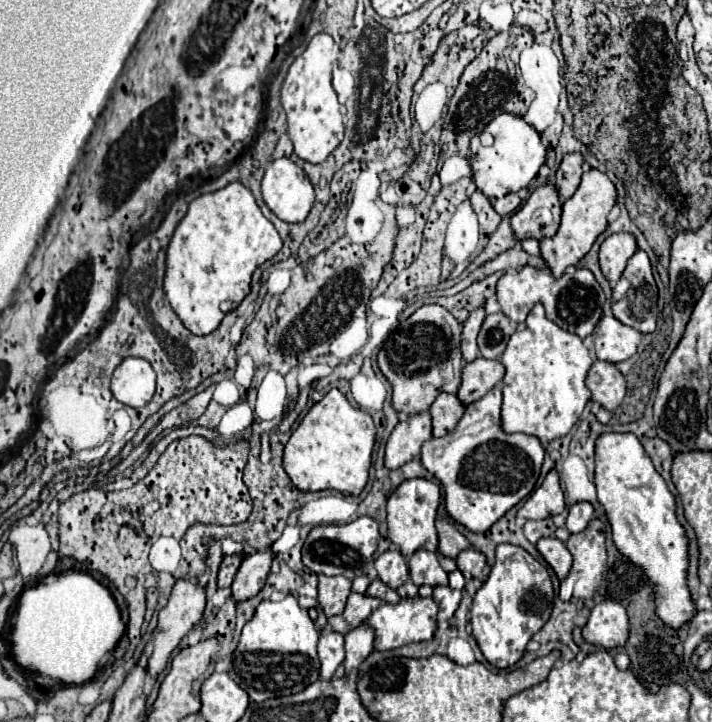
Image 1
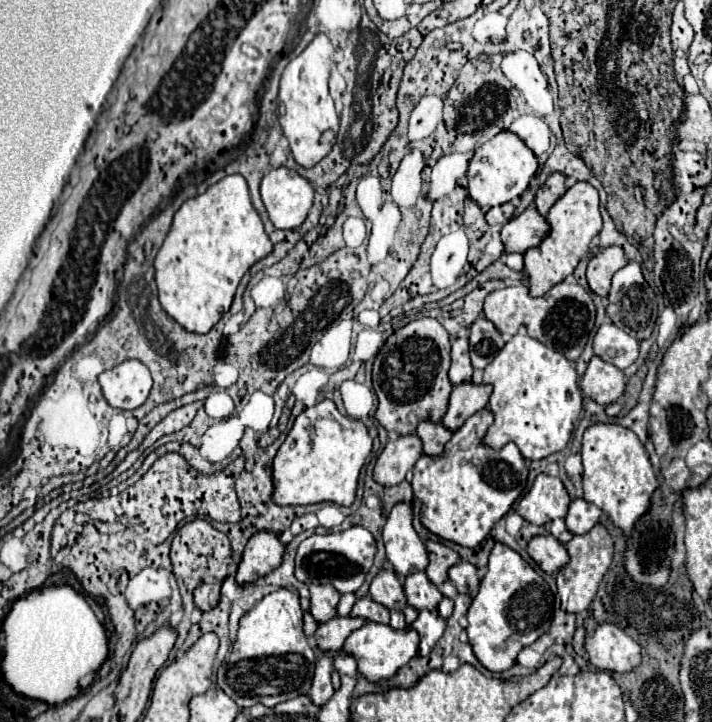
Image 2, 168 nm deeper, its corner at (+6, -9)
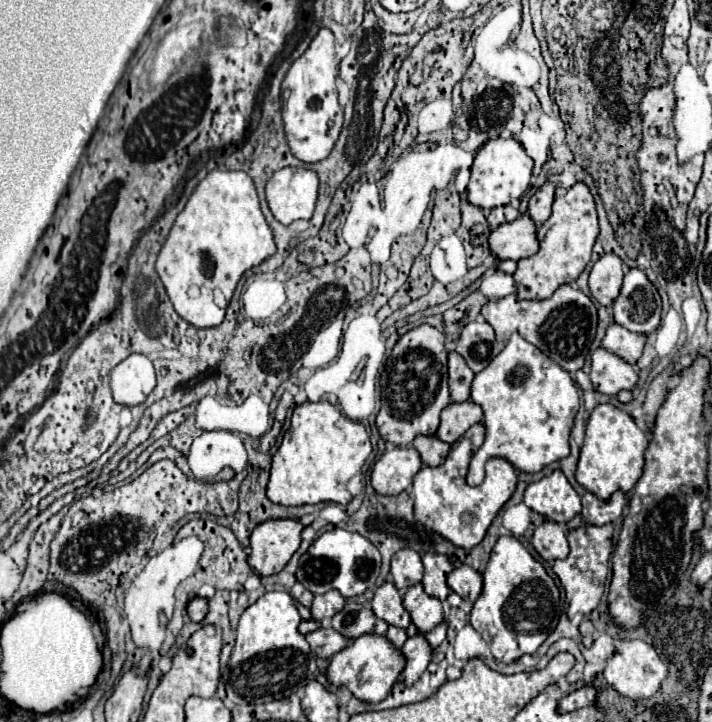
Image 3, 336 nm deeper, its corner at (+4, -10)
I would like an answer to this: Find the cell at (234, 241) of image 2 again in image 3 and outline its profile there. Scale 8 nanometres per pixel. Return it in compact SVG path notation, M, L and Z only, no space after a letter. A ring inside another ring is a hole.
M212 170L192 192L188 204L178 214L170 234L158 252L156 272L174 304L174 310L196 328L212 328L224 320L226 304L232 298L232 292L246 270L268 260L276 252L274 236L270 226L264 220L264 214L258 204L256 188L252 178L240 170ZM218 290L222 290L222 304L218 302Z

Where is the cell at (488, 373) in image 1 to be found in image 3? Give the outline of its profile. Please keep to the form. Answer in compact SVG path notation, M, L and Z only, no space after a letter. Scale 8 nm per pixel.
M460 402L460 404L448 404L444 410L442 410L442 420L440 420L440 428L436 432L436 436L442 440L442 442L448 442L448 444L454 444L460 436L464 436L464 432L482 422L482 408L474 402Z

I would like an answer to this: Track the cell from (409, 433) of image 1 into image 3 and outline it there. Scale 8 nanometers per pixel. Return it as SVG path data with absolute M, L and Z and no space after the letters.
M390 446L372 468L372 488L384 496L398 496L412 484L420 468L422 460L414 448Z

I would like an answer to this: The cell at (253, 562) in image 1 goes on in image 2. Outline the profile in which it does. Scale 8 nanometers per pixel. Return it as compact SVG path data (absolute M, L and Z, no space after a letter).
M268 531L256 533L244 549L242 563L238 565L236 571L236 583L248 585L268 575L272 569L276 569L282 563L282 555L284 555L284 547L276 533L268 533Z

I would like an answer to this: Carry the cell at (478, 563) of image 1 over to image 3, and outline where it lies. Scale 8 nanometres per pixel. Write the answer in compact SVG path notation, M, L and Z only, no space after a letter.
M466 564L454 568L448 576L448 586L464 600L476 600L482 592L482 574Z

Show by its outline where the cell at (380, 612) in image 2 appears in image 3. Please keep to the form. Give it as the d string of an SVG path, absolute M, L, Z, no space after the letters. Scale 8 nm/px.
M346 602L346 606L336 616L332 616L332 628L346 638L358 638L362 634L382 636L386 634L388 624L374 616L368 602L364 604Z

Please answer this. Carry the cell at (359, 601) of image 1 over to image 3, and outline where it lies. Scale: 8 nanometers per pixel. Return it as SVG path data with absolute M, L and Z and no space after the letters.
M320 628L316 632L310 632L306 636L306 640L308 640L312 652L320 658L330 658L348 644L348 640L332 628Z

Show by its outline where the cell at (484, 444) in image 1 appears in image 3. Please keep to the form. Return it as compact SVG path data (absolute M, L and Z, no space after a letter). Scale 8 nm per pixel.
M474 424L460 440L456 440L448 452L448 458L442 466L436 468L422 468L414 476L412 486L412 498L414 498L414 516L418 522L422 522L426 528L442 534L446 540L450 540L454 546L460 548L474 548L482 542L488 526L496 518L498 510L506 504L506 500L512 496L516 488L518 474L502 458L492 458L486 464L486 478L480 486L468 486L466 484L466 472L472 454L478 450L478 440L484 440L484 426Z

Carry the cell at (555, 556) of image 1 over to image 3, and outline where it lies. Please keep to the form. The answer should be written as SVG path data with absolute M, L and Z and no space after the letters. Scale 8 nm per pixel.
M544 520L532 536L532 546L540 554L540 558L552 562L558 558L568 556L568 542L566 542L566 528L552 520Z

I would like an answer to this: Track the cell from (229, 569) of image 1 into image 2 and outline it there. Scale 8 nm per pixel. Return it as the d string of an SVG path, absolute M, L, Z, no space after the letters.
M220 581L216 583L204 583L200 585L196 591L194 591L194 601L196 601L196 607L202 609L202 611L210 611L218 605L218 599L220 599Z

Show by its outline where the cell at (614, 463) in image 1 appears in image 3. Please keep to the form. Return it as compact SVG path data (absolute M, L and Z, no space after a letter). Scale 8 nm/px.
M598 404L586 424L586 436L580 448L580 460L576 468L576 480L602 500L608 500L616 490L630 492L640 478L640 472L644 472L646 448L648 438L628 412L612 404Z

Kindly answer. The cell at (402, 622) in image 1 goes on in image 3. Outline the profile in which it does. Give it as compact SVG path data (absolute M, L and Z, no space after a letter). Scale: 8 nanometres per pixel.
M364 634L360 638L354 638L344 650L340 650L336 656L330 658L326 676L332 686L348 688L356 700L374 704L384 700L384 696L392 690L402 670L404 670L404 656L396 646L392 646L386 640L386 636Z

